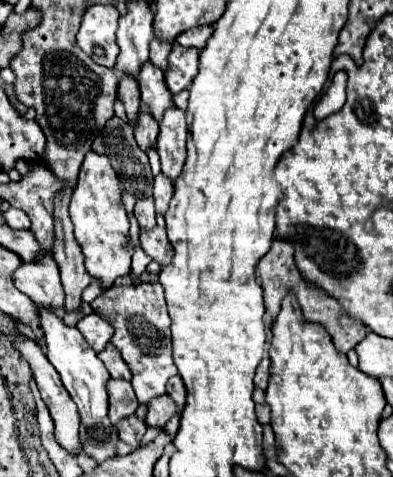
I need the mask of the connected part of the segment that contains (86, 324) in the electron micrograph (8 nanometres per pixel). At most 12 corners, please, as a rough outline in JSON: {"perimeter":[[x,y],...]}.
{"perimeter":[[88,314],[76,328],[94,352],[102,352],[114,328],[98,314]]}

